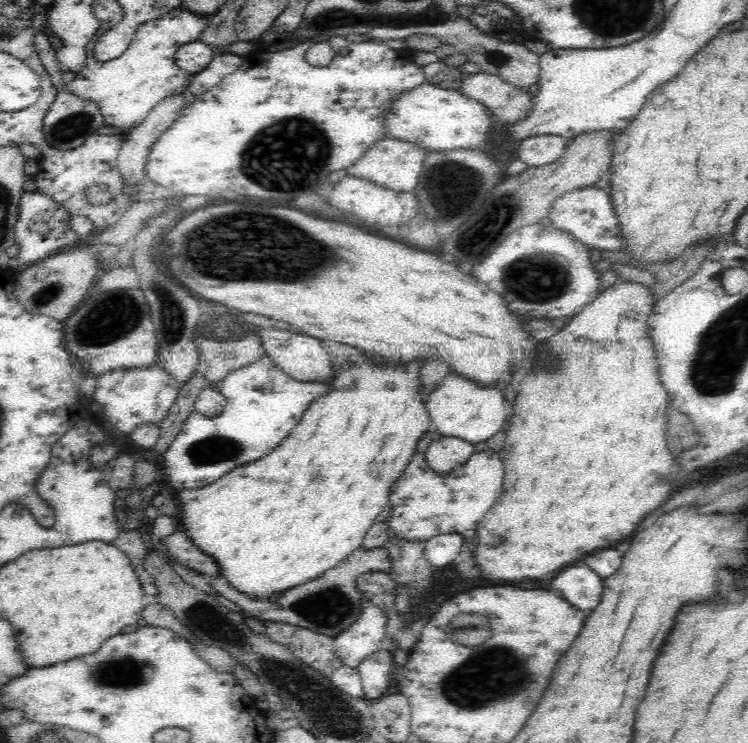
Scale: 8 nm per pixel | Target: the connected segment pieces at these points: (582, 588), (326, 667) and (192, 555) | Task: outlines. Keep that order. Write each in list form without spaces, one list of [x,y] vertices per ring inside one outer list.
[[[572,566],[552,580],[552,588],[578,610],[592,610],[600,602],[604,580],[588,566]]]
[[[263,621],[264,632],[269,641],[286,646],[300,661],[329,677],[334,670],[342,665],[342,661],[334,652],[333,638],[302,629],[300,626],[291,626],[285,622]]]
[[[178,529],[175,533],[162,538],[168,554],[178,562],[188,566],[190,570],[204,576],[220,577],[220,569],[216,561],[204,554],[189,538],[184,530]]]

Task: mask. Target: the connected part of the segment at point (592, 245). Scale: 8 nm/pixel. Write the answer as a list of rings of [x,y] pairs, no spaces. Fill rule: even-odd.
[[[589,186],[566,192],[560,198],[556,198],[546,217],[546,222],[554,225],[558,230],[572,234],[584,246],[590,249],[625,251],[622,231],[618,224],[618,218],[614,214],[611,198],[608,190],[602,186]]]

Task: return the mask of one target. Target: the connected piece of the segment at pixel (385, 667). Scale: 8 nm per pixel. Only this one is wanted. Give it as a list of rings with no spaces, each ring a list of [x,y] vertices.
[[[379,649],[369,654],[357,666],[362,689],[366,700],[370,702],[390,692],[389,682],[391,681],[391,670],[394,666],[390,651]]]

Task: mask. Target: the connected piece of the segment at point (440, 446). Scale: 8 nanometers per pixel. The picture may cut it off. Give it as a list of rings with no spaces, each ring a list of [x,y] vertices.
[[[442,437],[433,441],[426,452],[426,462],[438,474],[450,474],[474,454],[474,446],[461,438]]]

